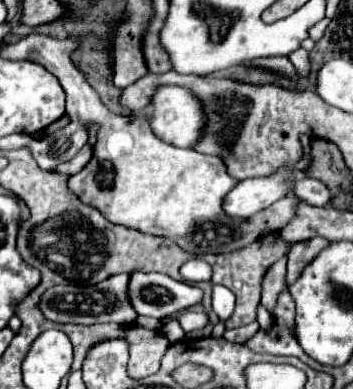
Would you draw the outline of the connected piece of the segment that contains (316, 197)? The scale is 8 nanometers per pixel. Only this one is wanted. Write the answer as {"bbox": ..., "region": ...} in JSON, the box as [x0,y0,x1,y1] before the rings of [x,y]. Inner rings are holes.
{"bbox":[293,178,331,206],"region":[[[299,178],[295,182],[293,194],[299,200],[303,200],[307,204],[313,204],[313,206],[325,206],[331,200],[331,194],[325,188],[325,184],[319,182],[319,180],[315,180],[315,178]]]}

